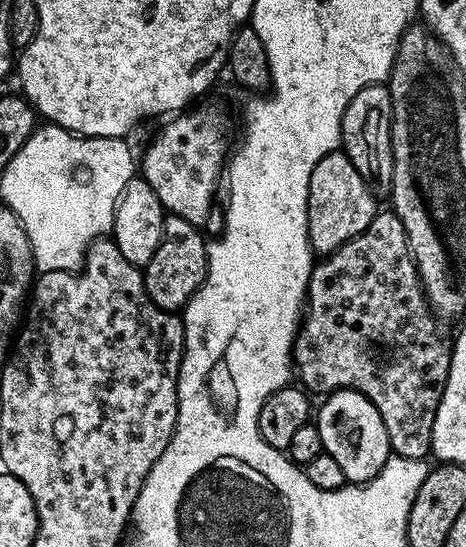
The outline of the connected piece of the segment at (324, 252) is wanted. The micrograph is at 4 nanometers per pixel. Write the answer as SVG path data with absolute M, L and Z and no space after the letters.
M342 150L326 154L326 158L322 158L310 174L308 241L312 243L313 253L320 258L329 256L334 250L338 250L338 246L342 246L346 242L350 242L350 238L362 234L376 216L378 211L376 204L378 204L377 197L372 195L372 189L364 181L362 174L358 174L358 170L354 170L354 162L350 162L348 155Z

